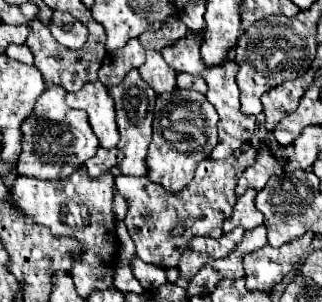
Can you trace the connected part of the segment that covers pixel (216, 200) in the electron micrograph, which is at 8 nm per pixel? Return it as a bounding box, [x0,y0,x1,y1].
[116,141,258,269]

